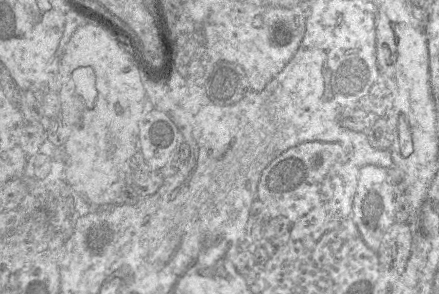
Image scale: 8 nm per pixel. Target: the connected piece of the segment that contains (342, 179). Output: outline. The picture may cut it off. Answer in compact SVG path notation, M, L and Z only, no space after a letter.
M321 141L303 142L284 150L282 153L280 153L280 155L278 155L266 166L266 168L262 172L262 175L258 183L257 200L259 200L265 206L271 218L284 217L288 219L292 224L297 222L303 216L307 215L314 208L322 204L327 204L330 202L338 202L339 199L341 198L352 198L351 206L353 207L353 198L355 196L357 189L359 170L360 168L358 168L354 163L352 163L352 161L348 158L348 156L346 155L345 151L343 150L340 144L326 143Z

